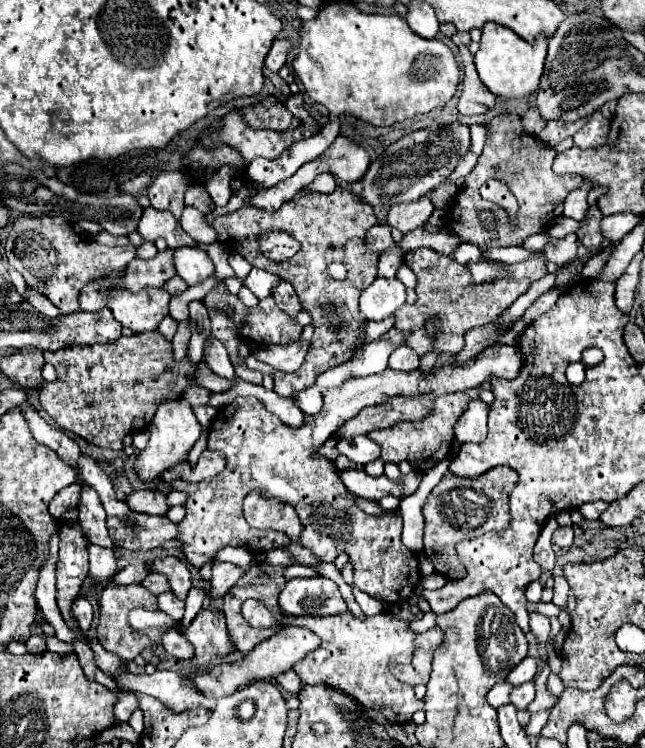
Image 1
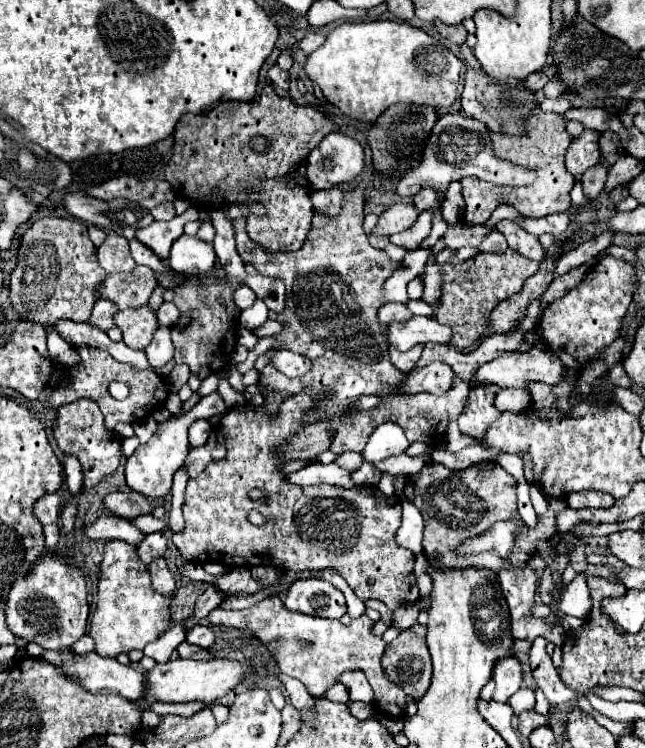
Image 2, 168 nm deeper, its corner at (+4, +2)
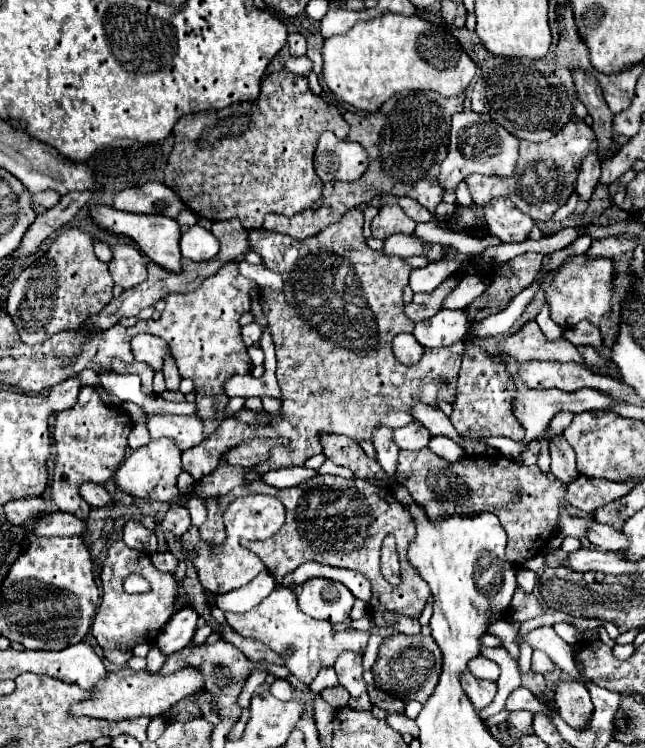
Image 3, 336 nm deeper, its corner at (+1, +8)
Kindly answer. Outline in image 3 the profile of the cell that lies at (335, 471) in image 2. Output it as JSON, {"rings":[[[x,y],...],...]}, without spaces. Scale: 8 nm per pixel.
{"rings":[[[290,466],[290,468],[280,468],[280,470],[268,470],[262,480],[264,484],[272,486],[272,488],[292,488],[298,486],[310,478],[318,476],[316,470],[308,470],[308,468],[298,468],[298,466]]]}

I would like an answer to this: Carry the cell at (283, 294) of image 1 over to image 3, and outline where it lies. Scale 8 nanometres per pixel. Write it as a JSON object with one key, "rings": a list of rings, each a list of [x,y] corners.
{"rings":[[[238,262],[238,268],[240,268],[240,274],[254,280],[260,288],[274,288],[274,290],[282,290],[282,278],[274,272],[270,272],[264,264],[248,264],[248,262]]]}

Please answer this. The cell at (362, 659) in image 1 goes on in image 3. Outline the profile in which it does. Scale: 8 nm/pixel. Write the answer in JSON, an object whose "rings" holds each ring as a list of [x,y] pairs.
{"rings":[[[274,588],[274,592],[264,598],[256,608],[252,608],[246,614],[234,614],[234,612],[226,612],[226,622],[240,634],[246,638],[256,638],[260,642],[264,642],[270,650],[282,654],[284,650],[292,648],[292,654],[286,660],[286,666],[290,668],[290,672],[302,682],[302,684],[310,684],[318,670],[322,666],[332,666],[336,656],[346,652],[346,650],[354,650],[354,652],[364,652],[366,642],[368,642],[368,632],[364,630],[342,630],[342,632],[332,632],[332,624],[324,622],[324,620],[314,620],[310,616],[306,616],[296,602],[296,596],[290,588]]]}

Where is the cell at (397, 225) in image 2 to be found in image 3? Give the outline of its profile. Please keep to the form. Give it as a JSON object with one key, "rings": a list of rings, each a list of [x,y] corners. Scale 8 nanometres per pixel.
{"rings":[[[398,204],[382,206],[376,218],[370,222],[372,238],[386,240],[394,234],[414,234],[416,222],[404,214],[404,210]]]}

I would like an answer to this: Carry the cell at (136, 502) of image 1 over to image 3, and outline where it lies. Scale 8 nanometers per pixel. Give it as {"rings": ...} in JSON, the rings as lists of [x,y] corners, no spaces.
{"rings":[[[84,484],[80,486],[80,496],[92,506],[92,508],[102,508],[110,504],[108,492],[100,484]]]}

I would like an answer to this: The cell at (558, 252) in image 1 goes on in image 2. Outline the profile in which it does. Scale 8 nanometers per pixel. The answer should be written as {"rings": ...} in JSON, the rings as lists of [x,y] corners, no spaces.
{"rings":[[[505,220],[499,222],[497,226],[499,226],[499,232],[505,234],[509,248],[517,250],[525,258],[531,258],[531,260],[541,262],[547,256],[547,250],[541,246],[541,242],[535,236],[523,232],[519,226],[513,226],[511,222],[505,222]]]}

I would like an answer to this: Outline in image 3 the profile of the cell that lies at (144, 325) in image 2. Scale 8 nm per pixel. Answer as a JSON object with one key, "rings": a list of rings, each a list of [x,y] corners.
{"rings":[[[136,334],[132,338],[132,354],[134,360],[148,364],[154,372],[162,370],[164,360],[168,356],[168,344],[152,334]]]}

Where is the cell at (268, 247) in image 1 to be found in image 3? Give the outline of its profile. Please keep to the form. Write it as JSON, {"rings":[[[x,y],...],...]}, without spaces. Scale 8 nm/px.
{"rings":[[[280,70],[262,82],[262,92],[252,102],[236,102],[222,110],[204,110],[180,118],[174,126],[176,144],[164,170],[164,184],[176,190],[176,194],[192,206],[192,212],[202,218],[212,222],[238,218],[246,230],[258,230],[270,212],[294,216],[320,202],[324,184],[314,172],[312,156],[320,134],[326,130],[338,138],[346,138],[348,124],[340,110],[316,96],[308,86],[308,78]]]}

